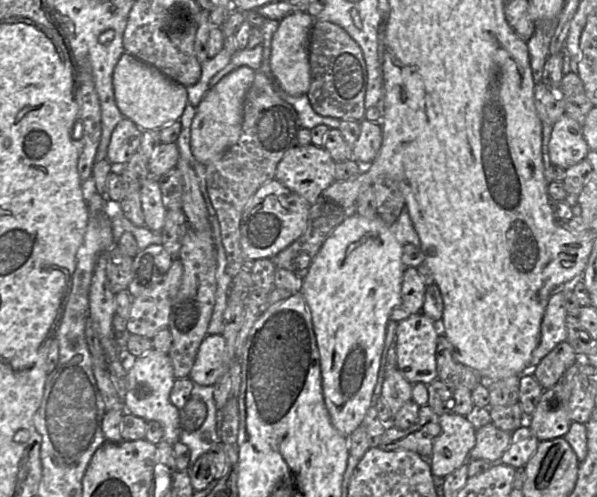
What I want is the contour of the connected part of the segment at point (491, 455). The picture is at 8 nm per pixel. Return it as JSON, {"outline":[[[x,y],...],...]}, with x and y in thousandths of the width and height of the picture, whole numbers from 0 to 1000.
{"outline":[[[819,851],[797,865],[797,893],[787,907],[787,924],[836,932],[856,891],[856,873]]]}

